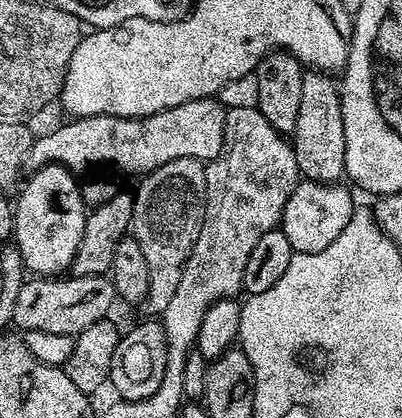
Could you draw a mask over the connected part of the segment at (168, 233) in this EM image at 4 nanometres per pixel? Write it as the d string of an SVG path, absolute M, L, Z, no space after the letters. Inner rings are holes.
M174 158L174 162L166 162L166 166L158 166L158 170L149 172L134 188L130 234L138 246L142 246L146 258L148 293L142 308L148 311L145 313L149 317L159 317L166 310L171 296L178 290L178 282L182 282L182 270L194 250L194 242L198 242L208 209L204 166L203 160Z

